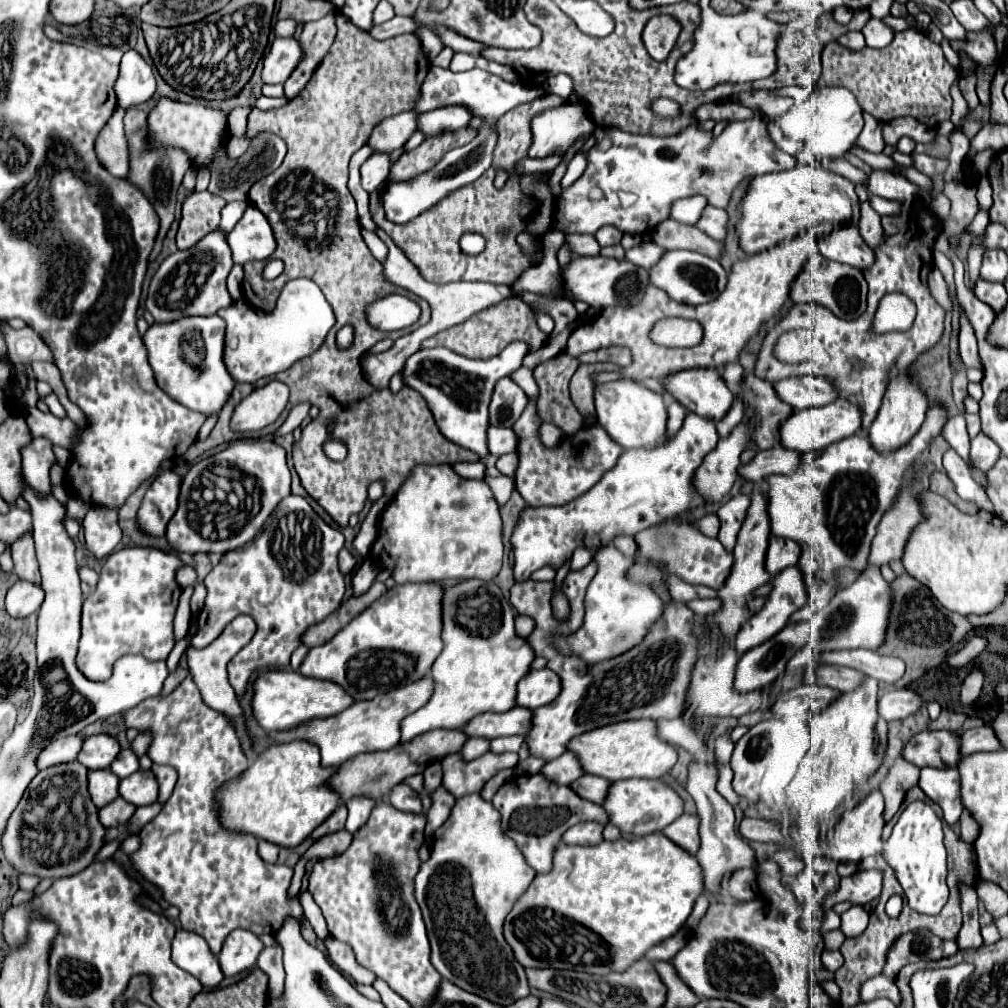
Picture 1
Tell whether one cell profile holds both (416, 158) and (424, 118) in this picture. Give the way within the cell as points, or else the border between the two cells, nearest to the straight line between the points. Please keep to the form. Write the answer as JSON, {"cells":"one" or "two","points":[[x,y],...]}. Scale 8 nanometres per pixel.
{"cells":"two","points":[[426,139],[439,136],[440,134],[445,134],[447,132],[458,132],[463,127],[467,126]]}

